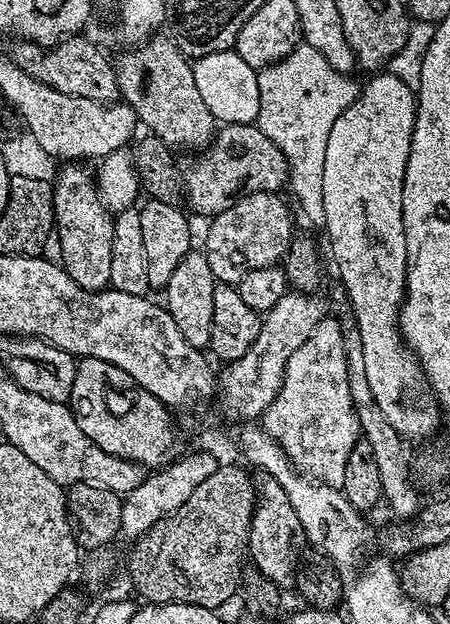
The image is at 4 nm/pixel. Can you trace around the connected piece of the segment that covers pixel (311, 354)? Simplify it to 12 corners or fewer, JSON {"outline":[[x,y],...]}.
{"outline":[[323,318],[261,417],[296,470],[345,484],[361,438],[343,331]]}

